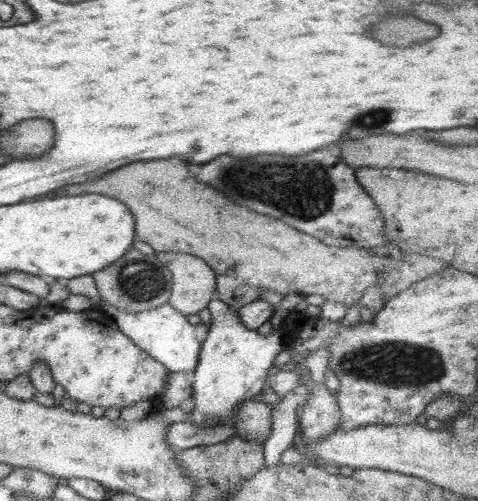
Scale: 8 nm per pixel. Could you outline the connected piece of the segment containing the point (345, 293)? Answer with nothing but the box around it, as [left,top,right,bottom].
[55,157,447,309]

